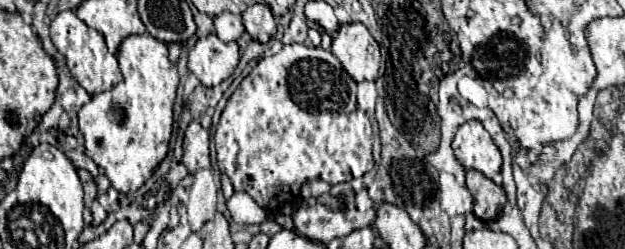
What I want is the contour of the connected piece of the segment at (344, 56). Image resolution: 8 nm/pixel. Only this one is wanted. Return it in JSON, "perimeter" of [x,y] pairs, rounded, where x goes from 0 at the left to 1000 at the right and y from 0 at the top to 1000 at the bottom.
{"perimeter":[[[549,96],[533,153],[530,209],[568,329],[603,321],[610,257],[606,177],[581,96]]]}

